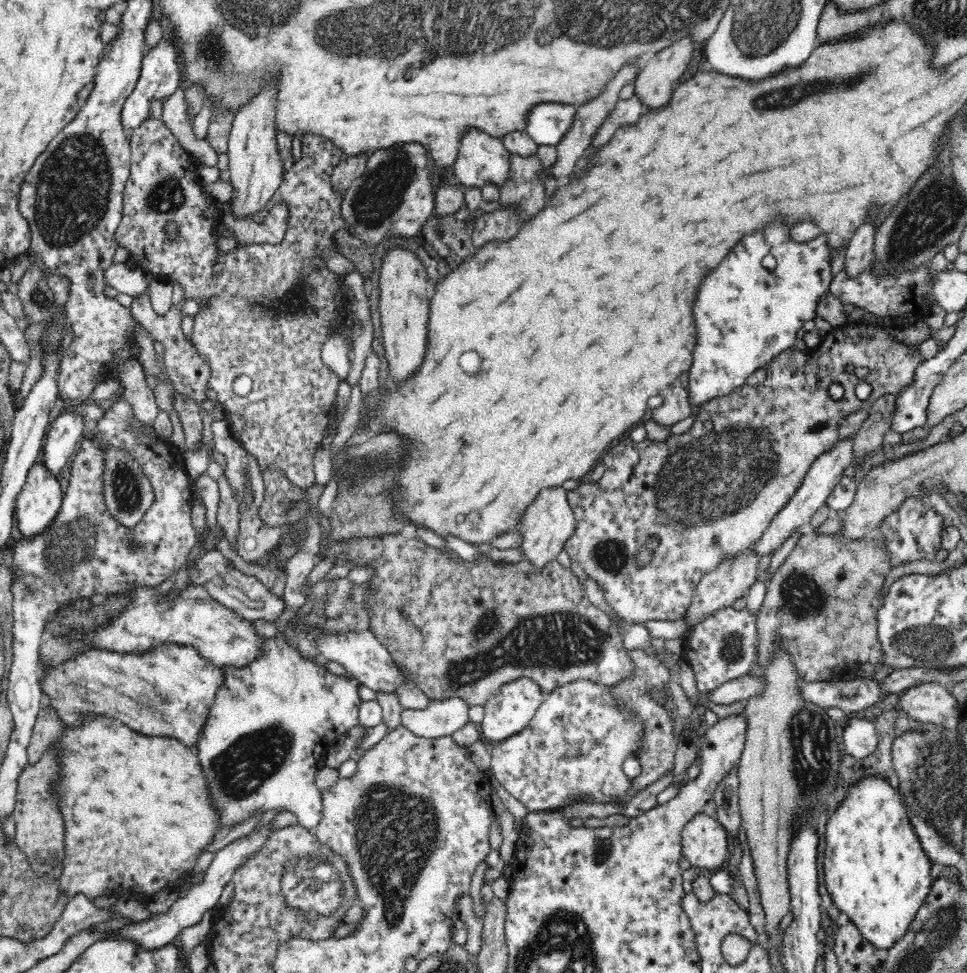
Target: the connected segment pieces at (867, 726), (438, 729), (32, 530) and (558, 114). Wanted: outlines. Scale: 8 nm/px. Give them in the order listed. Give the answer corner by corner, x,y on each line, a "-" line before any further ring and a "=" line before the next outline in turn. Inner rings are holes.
851,718
843,728
843,738
847,754
855,759
874,753
878,744
875,724
863,718
=
458,697
430,701
424,710
404,710
401,724
425,739
451,736
468,724
468,709
468,704
=
44,463
30,467
14,512
22,536
36,536
48,528
64,500
62,486
63,481
46,470
=
542,102
527,112
525,131
539,145
557,145
570,130
576,111
572,105

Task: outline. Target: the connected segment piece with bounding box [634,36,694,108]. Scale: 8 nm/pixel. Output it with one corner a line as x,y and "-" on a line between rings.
690,36
683,38
660,50
637,73
634,94
646,108
660,108
668,104
676,81
685,74
687,64
692,60
694,41

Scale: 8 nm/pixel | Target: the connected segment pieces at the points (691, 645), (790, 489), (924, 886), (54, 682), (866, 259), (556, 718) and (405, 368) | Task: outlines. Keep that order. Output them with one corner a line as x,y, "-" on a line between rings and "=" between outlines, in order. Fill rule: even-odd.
726,606
706,616
693,627
692,633
684,636
687,642
684,643
682,658
692,665
699,692
709,692
755,671
759,642
756,620
757,617
751,615
747,608
740,611
=
848,322
842,326
833,327
826,333
822,342
816,348
805,348
803,351
795,347
788,348
779,356
776,356
766,367
766,380
756,386
744,384
730,392
728,395
720,396
706,403
700,404
700,410
695,417
692,428
684,434
673,434
665,441
651,441
648,438
641,441
634,441
628,437
612,446
606,454
602,455
604,463
604,476
594,484
581,484
575,490
568,490
567,498
569,506
574,511
576,528
574,534
567,539
564,549
568,552
572,561
580,563
583,571
592,580
600,585
610,608
614,609
619,618
623,618
628,624
642,624
650,620
680,620
687,613
690,606
693,592
696,585
702,580
704,574
708,574
720,564
722,556
740,556
742,552
748,552
754,543
764,534
770,526
772,519
786,507
786,504
796,495
799,486
802,484
810,466
820,454
828,452
828,448
834,448
834,444
839,440
839,423
852,412
858,412
860,408
868,411
870,406
882,396
900,395
912,382
916,375
916,370
925,362
915,346
907,345
902,341
896,341
884,325
876,323
856,324
-
866,382
872,387
872,394
866,401
860,401
855,394
858,384
-
838,383
844,387
844,397
839,401
834,401
829,396
829,388
832,384
-
650,538
658,538
658,546
654,548
650,562
645,566
638,567
634,556
642,550
642,546
=
880,776
862,777
860,782
856,782
856,784
852,786
852,792
848,792
844,800
846,800
846,802
842,802
840,806
836,807
836,812
830,815
827,822
826,852
824,852
824,871
827,890
832,901
836,904
837,909
846,912
849,920
860,929
860,933
864,935
866,940
870,941
876,948
887,949
896,942
896,939
904,936
909,924
915,919
916,912
918,912
918,909
922,907
924,900
928,897
931,891
931,884
933,883
933,873
931,872
932,863
929,860
929,856
925,854
918,836
914,833
914,827
912,827
910,817
908,817
908,810
904,807
904,804
906,804
904,795
902,795
902,791
900,791
898,787
891,785
886,779
=
160,644
150,652
112,652
93,648
82,654
74,654
70,660
58,664
46,674
41,671
40,688
47,696
49,706
56,711
59,720
67,726
80,726
86,714
99,714
119,720
132,730
144,736
169,736
182,744
194,748
198,744
200,732
214,704
218,688
224,684
222,668
199,655
193,646
=
874,221
861,224
846,244
844,271
850,277
858,276
874,259
874,236
877,226
=
575,680
568,684
560,685
558,688
554,688
552,692
546,693
544,700
541,702
538,710
535,712
532,720
528,723
528,726
516,735
509,736
507,739
500,741
500,744
495,744
490,750
491,754
491,768
490,772
493,773
496,780
500,782
504,788
512,795
524,804
528,811
546,811
556,810
564,804
573,804
576,800
587,799
592,797
594,802
612,802
620,803
626,802
630,799
628,796
628,789
632,786
632,781
626,777
624,771
622,771
622,762
628,756
638,756
641,748
645,742
643,738
644,725
640,722
640,719
633,714
633,712
627,712
623,702
621,700
615,700
613,694
611,694
611,687
604,686
603,684
596,684
591,680
=
392,245
382,257
379,280
381,327
383,346
390,369
390,376
396,384
408,378
416,368
420,368
428,348
429,304
432,285
422,261
410,249

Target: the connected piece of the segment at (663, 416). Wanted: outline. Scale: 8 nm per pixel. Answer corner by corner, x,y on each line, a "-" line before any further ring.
680,384
668,387
662,394
664,402
659,407
652,409
652,420
659,425
672,427
676,423
692,416
692,404
689,402
688,390

